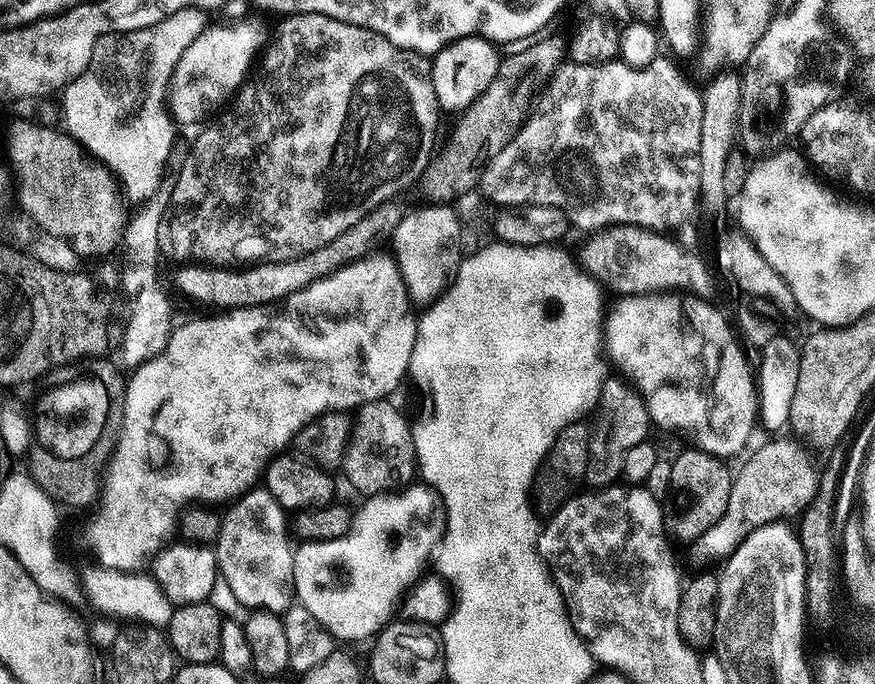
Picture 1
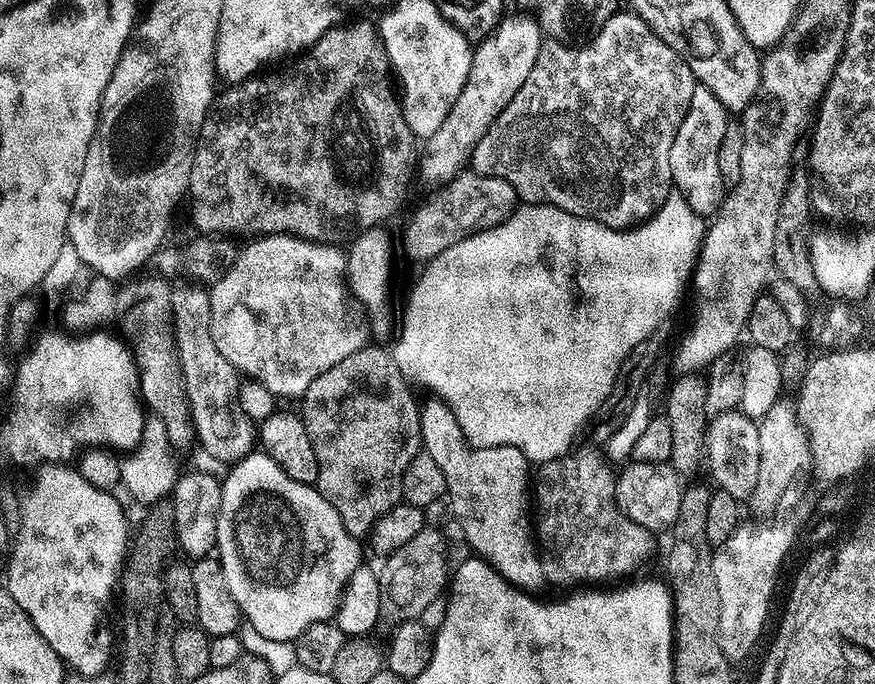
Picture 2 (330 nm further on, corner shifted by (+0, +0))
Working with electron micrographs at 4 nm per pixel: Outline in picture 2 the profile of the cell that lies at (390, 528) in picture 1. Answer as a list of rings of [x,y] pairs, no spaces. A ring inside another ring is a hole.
[[[254,450],[246,459],[238,460],[231,465],[227,472],[228,477],[223,477],[220,490],[220,512],[216,515],[218,530],[216,531],[215,546],[222,566],[222,574],[226,578],[226,586],[229,587],[230,594],[234,594],[234,602],[238,602],[241,617],[246,621],[247,627],[249,624],[253,628],[256,636],[267,640],[295,642],[303,634],[304,629],[309,628],[314,622],[332,620],[335,617],[336,610],[340,606],[340,597],[344,595],[344,589],[348,587],[348,580],[354,574],[354,570],[358,570],[362,566],[362,560],[360,560],[361,541],[350,535],[346,526],[342,526],[342,518],[338,514],[338,510],[334,510],[334,506],[330,506],[330,502],[326,502],[326,498],[322,498],[322,494],[316,487],[311,484],[294,482],[294,478],[290,478],[286,474],[286,470],[282,470],[282,466],[278,466],[278,462],[274,462],[263,450]]]

